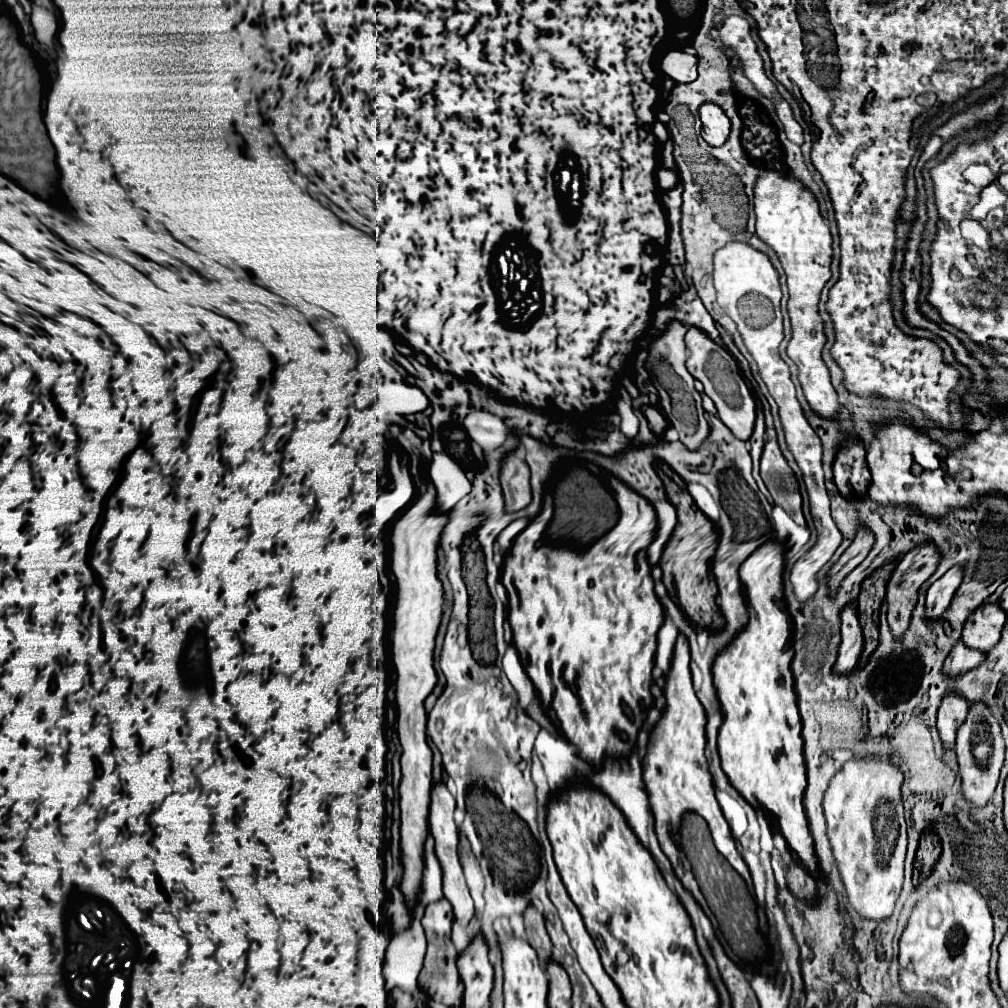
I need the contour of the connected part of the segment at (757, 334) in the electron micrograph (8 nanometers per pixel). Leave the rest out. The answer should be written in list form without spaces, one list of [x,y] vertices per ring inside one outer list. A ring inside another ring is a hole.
[[[731,242],[731,244],[727,244],[727,246],[723,246],[721,250],[715,252],[713,280],[715,280],[719,306],[737,324],[739,334],[743,336],[743,342],[745,342],[747,350],[751,352],[753,360],[759,366],[759,374],[761,374],[763,382],[767,384],[769,394],[779,404],[779,416],[781,416],[781,424],[783,424],[783,430],[785,430],[787,448],[791,450],[791,454],[795,456],[795,460],[797,460],[797,464],[803,472],[805,488],[807,488],[809,502],[811,502],[811,516],[813,516],[813,524],[817,528],[817,544],[803,558],[799,558],[795,562],[795,566],[791,570],[791,586],[793,586],[793,592],[795,592],[797,600],[805,602],[817,592],[815,574],[833,556],[833,552],[839,548],[841,532],[837,530],[837,526],[831,518],[831,512],[829,512],[829,496],[827,496],[827,490],[825,490],[825,476],[823,476],[823,462],[821,462],[821,458],[823,458],[821,438],[815,434],[815,430],[805,420],[803,408],[801,408],[801,404],[795,396],[795,384],[791,382],[789,368],[779,358],[779,352],[777,352],[779,342],[783,340],[779,276],[777,276],[773,264],[769,262],[769,258],[765,254],[757,252],[749,244]]]

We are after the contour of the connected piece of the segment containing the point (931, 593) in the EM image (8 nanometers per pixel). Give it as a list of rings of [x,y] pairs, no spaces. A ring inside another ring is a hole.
[[[961,566],[947,570],[945,576],[941,576],[937,582],[931,584],[931,588],[927,590],[925,604],[925,618],[929,618],[929,622],[937,622],[943,616],[959,584],[961,584]]]

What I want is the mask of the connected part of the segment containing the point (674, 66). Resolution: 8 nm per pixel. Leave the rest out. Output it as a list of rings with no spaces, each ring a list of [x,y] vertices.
[[[681,50],[667,52],[663,56],[661,68],[667,76],[671,76],[679,84],[693,82],[697,78],[697,58],[689,52],[681,52]]]

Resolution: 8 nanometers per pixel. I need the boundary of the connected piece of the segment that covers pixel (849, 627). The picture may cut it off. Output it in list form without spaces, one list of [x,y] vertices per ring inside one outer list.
[[[845,606],[841,614],[841,646],[837,662],[833,666],[833,674],[849,676],[857,666],[861,650],[863,650],[863,634],[857,622],[857,610],[855,606]]]

